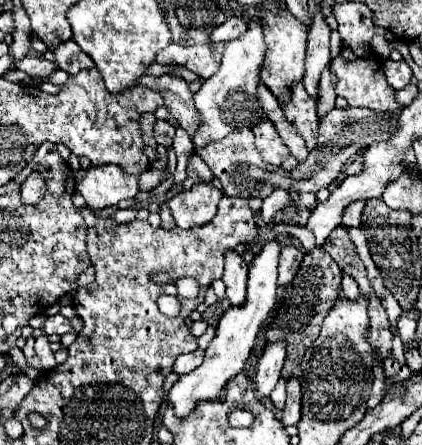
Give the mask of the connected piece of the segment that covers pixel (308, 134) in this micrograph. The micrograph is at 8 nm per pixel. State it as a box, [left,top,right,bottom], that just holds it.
[282,82,320,150]

